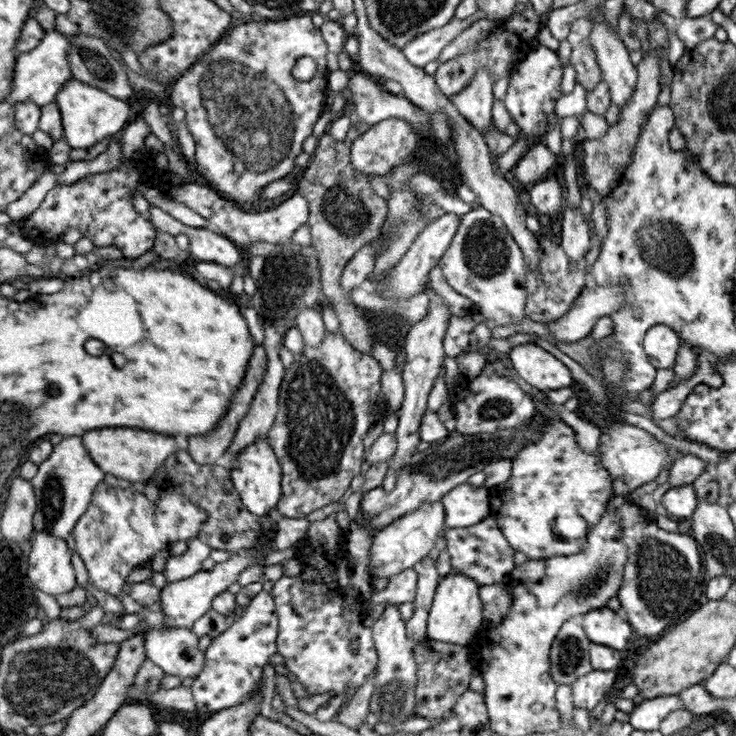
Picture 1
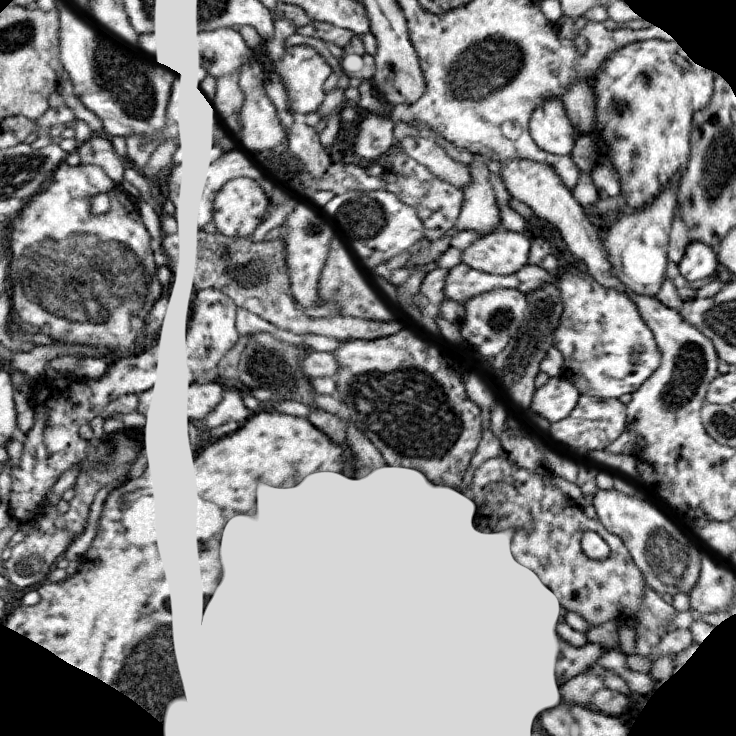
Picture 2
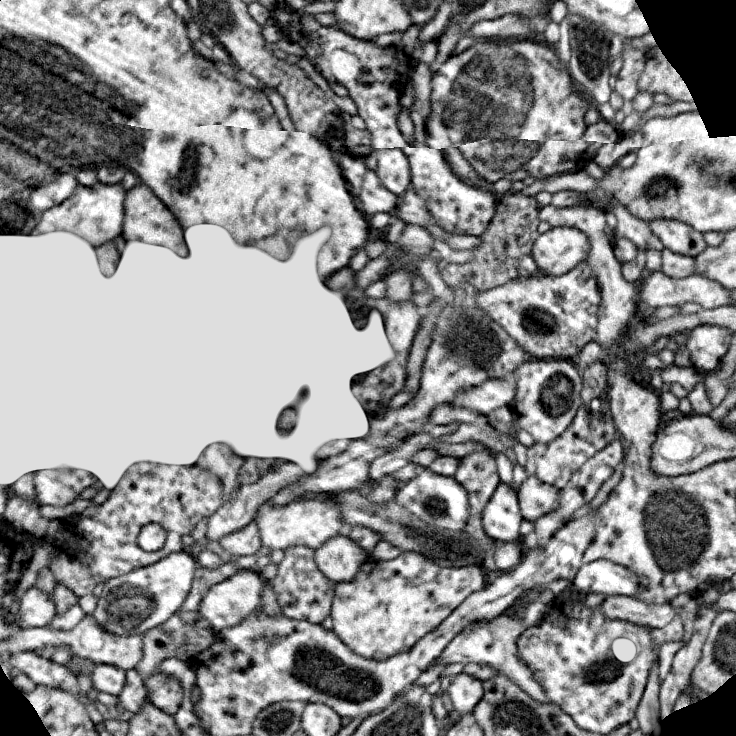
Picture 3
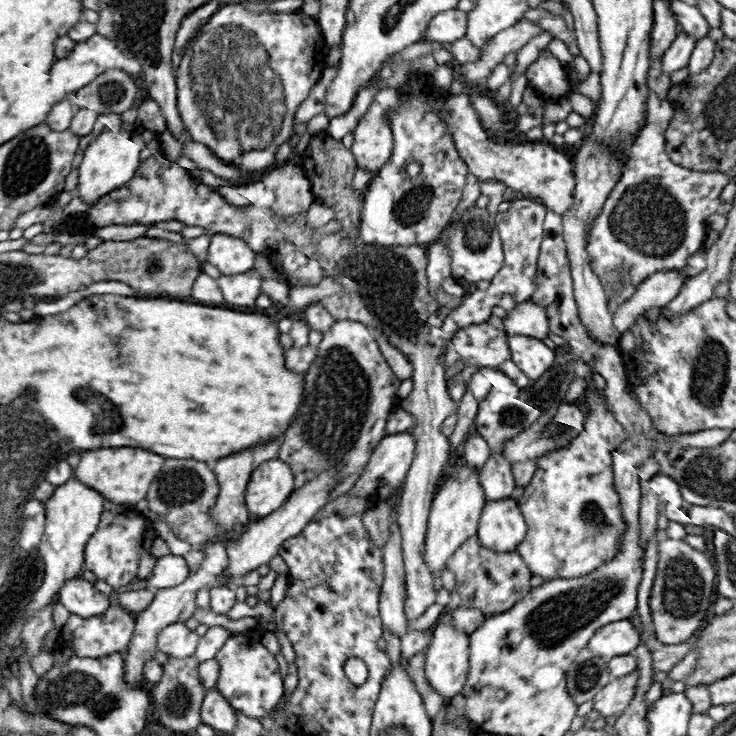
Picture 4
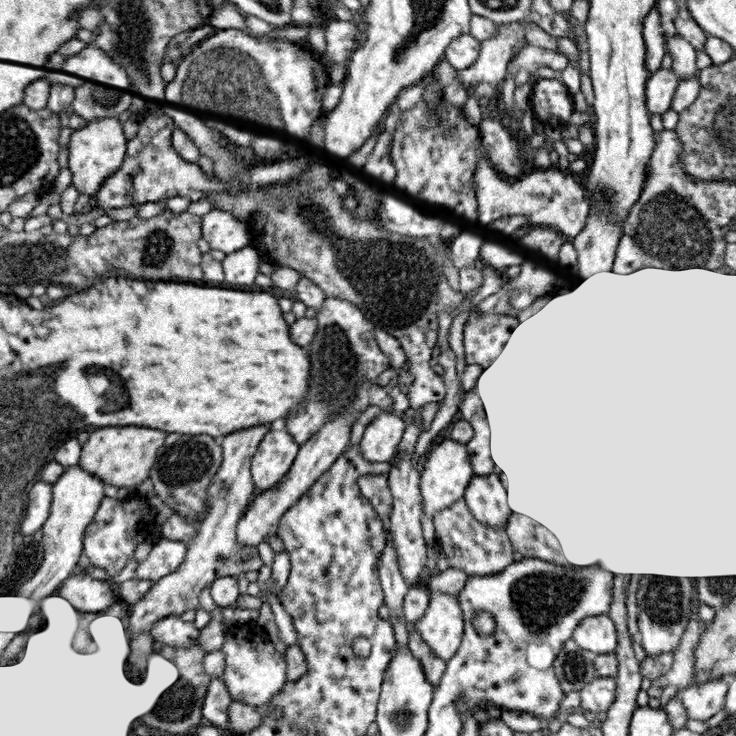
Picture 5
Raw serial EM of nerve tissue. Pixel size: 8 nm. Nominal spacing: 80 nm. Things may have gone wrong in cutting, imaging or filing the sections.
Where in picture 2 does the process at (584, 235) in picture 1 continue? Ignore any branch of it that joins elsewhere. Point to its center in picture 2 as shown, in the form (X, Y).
(425, 151)

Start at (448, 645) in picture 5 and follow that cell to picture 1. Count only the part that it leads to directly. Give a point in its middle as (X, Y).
(455, 617)

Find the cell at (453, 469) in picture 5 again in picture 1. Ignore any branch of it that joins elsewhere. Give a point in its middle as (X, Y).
(399, 546)

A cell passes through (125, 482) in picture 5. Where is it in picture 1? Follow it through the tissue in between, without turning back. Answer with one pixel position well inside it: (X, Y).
(130, 453)

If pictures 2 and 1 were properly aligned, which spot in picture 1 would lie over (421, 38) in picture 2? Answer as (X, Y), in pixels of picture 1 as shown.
(650, 155)

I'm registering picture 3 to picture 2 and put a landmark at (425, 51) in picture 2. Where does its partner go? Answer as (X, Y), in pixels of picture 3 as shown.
(706, 474)

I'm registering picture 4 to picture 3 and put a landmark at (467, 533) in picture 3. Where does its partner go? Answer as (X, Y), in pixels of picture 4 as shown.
(526, 389)

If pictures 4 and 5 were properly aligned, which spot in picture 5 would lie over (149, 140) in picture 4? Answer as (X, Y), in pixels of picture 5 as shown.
(159, 133)

